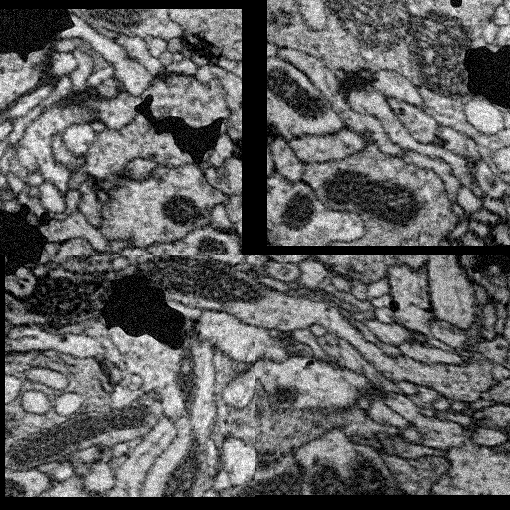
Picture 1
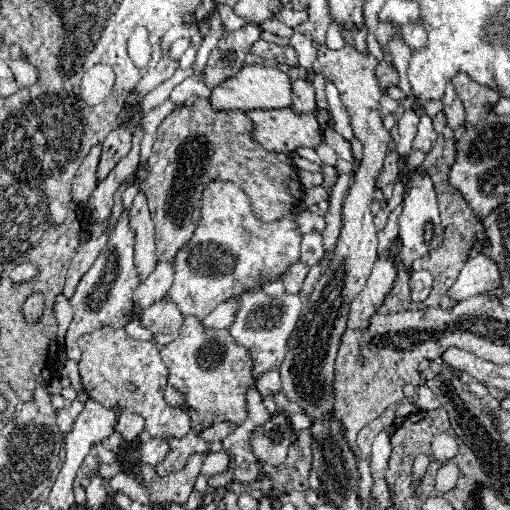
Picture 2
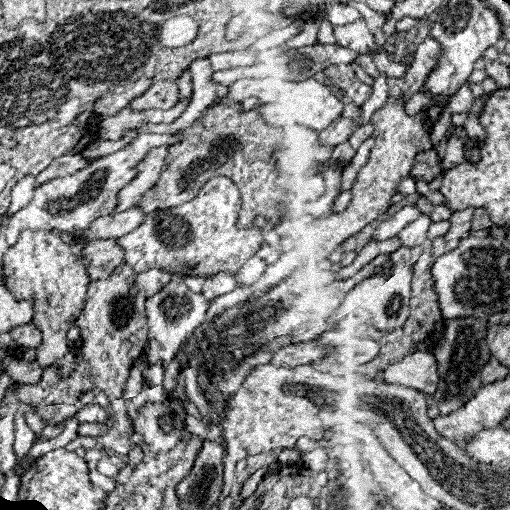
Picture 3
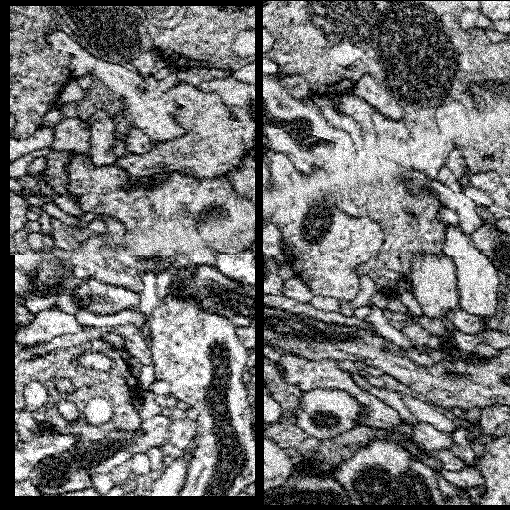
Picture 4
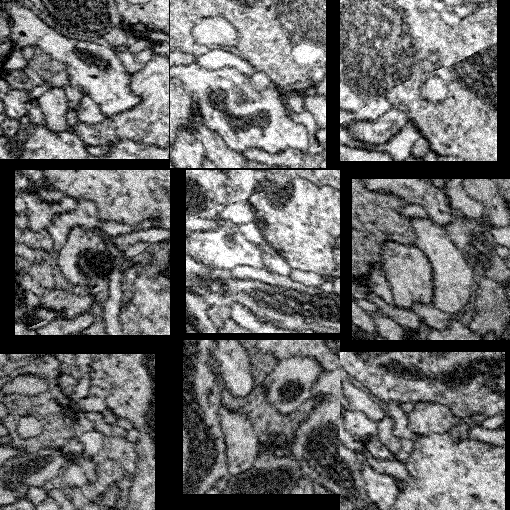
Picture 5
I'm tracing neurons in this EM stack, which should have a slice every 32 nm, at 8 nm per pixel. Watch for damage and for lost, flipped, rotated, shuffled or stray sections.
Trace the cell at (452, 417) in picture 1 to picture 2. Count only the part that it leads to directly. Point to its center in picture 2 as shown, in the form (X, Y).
(401, 54)

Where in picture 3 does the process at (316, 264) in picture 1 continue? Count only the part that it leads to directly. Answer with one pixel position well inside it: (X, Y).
(267, 253)

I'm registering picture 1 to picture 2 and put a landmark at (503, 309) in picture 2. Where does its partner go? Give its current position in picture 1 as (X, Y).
(205, 489)

